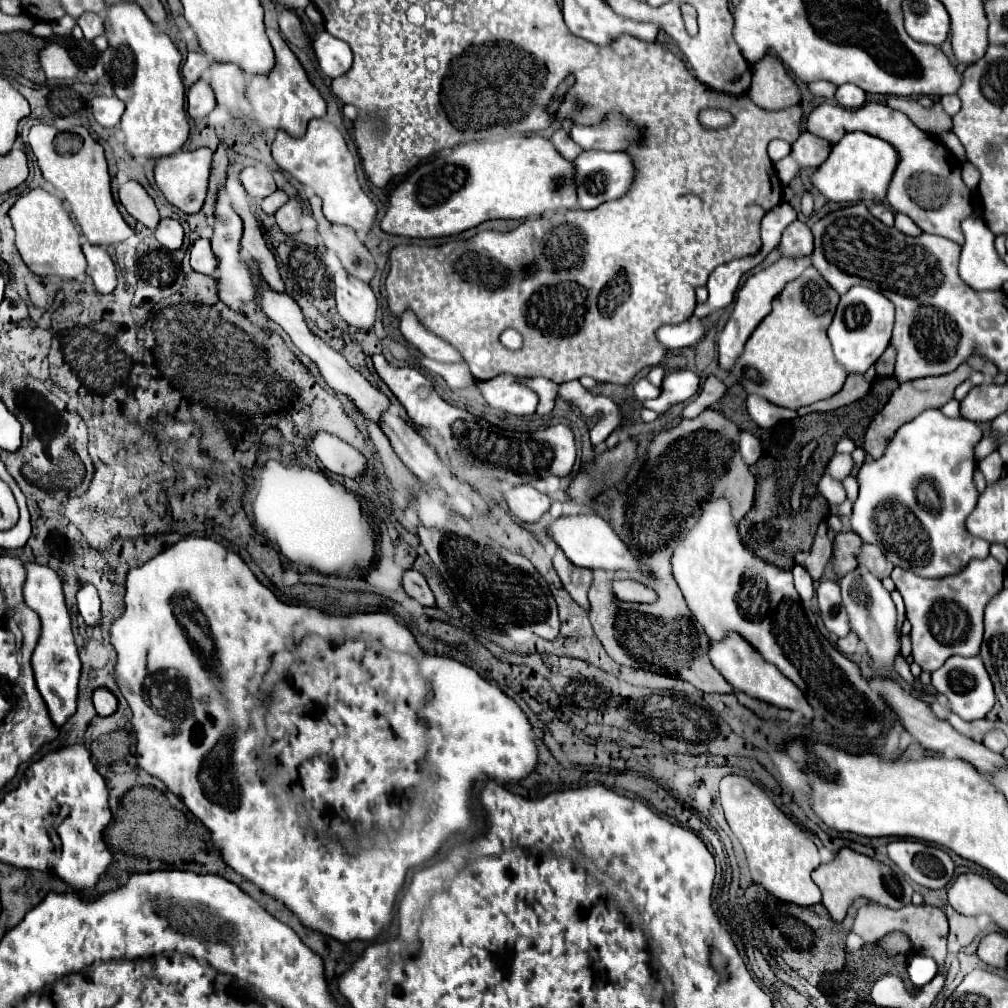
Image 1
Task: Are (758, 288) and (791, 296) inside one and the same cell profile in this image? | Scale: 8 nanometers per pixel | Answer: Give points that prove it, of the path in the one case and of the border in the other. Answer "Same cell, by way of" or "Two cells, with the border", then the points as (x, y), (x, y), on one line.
Two cells, with the border (747, 342), (755, 328), (771, 312), (772, 301), (783, 291), (785, 284), (788, 284), (795, 278), (799, 278), (807, 268), (812, 267)

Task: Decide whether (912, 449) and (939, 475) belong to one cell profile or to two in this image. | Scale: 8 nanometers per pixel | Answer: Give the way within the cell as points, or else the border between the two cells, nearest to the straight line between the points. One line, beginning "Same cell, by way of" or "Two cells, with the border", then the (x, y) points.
Same cell, by way of (927, 464)

